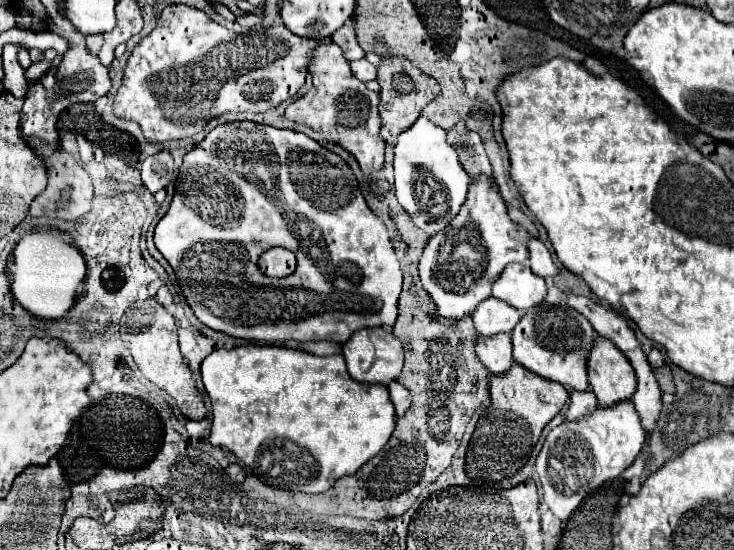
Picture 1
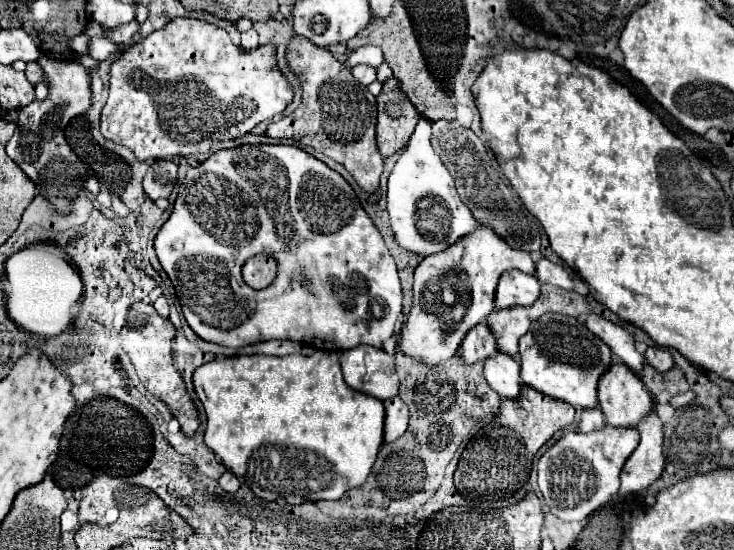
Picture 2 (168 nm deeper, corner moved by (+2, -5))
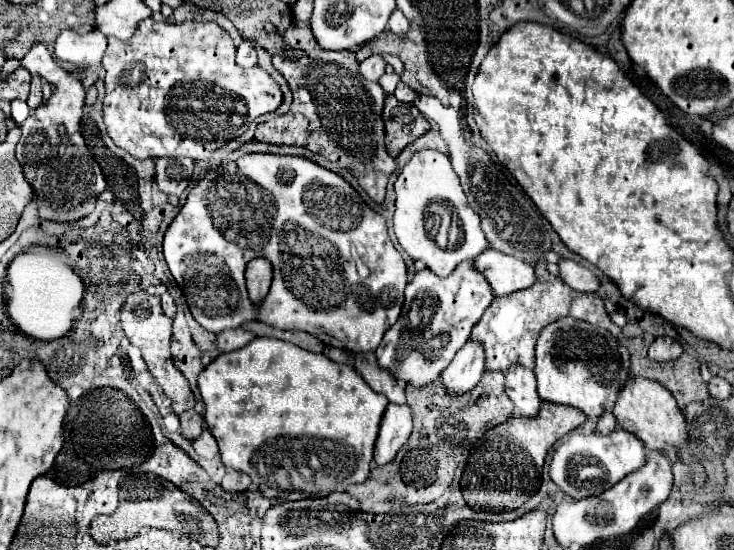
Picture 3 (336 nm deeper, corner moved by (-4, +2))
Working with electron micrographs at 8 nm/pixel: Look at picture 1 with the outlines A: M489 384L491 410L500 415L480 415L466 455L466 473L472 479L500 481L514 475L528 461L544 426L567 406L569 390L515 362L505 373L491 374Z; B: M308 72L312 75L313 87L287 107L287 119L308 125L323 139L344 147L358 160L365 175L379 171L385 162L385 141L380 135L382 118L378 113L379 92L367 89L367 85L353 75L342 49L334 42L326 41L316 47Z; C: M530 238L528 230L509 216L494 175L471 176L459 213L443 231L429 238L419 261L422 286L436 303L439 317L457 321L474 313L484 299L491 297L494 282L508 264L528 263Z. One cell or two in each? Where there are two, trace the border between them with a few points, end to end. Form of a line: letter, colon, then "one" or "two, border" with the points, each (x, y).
A: one
B: one
C: one

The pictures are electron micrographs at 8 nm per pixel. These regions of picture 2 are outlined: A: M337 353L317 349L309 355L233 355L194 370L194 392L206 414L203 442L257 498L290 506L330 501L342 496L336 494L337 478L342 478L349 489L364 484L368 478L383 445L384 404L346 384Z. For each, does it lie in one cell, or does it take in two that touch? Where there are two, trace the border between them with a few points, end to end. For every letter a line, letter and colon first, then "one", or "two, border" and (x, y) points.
A: one

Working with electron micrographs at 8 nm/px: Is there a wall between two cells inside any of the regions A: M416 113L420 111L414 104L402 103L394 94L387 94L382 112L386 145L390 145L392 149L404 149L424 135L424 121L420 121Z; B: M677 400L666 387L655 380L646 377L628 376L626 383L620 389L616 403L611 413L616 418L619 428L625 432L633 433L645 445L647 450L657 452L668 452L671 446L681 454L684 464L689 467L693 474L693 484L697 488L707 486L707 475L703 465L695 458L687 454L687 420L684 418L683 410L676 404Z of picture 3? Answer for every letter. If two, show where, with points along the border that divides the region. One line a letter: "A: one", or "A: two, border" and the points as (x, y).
A: one
B: one

